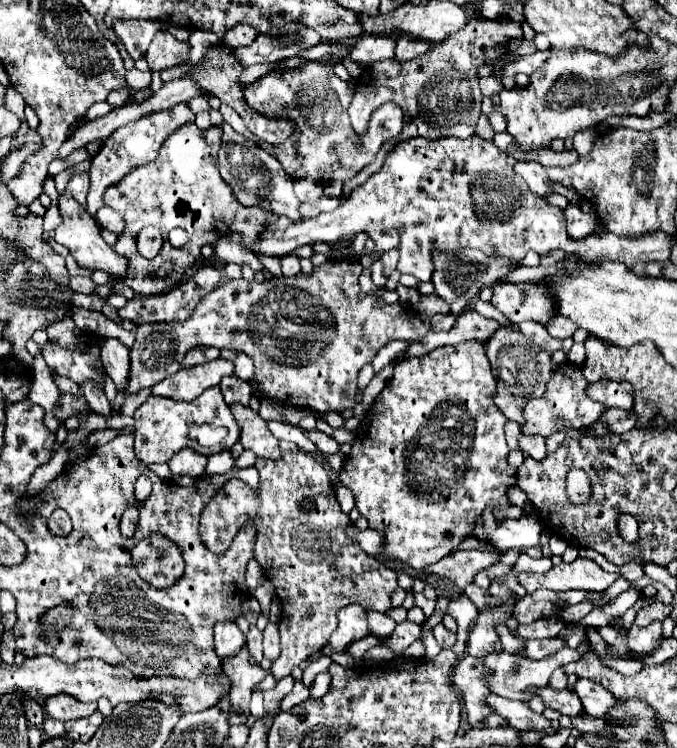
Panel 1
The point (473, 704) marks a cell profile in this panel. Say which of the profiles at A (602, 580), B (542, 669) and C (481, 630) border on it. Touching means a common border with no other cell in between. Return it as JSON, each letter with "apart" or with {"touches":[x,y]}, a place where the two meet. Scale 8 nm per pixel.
{"A":"apart","B":{"touches":[486,677]},"C":{"touches":[474,657]}}

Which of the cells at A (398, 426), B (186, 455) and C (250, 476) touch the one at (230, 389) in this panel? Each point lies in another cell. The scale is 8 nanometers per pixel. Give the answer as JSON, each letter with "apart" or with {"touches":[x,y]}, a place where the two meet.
{"A":"apart","B":"apart","C":"apart"}

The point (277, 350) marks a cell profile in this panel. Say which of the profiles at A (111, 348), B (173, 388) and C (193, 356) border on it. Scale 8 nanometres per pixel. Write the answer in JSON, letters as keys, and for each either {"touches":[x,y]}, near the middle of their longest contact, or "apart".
{"A":{"touches":[128,371]},"B":{"touches":[165,378]},"C":{"touches":[197,346]}}

